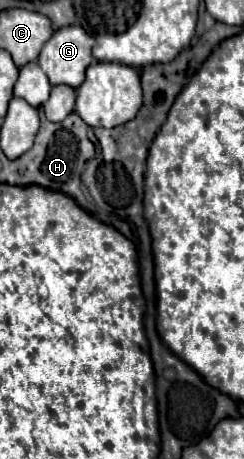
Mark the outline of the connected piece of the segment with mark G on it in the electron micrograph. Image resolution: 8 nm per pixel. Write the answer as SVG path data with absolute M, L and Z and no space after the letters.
M69 25L53 33L43 45L37 63L51 79L51 85L69 85L77 89L85 79L85 69L93 61L93 45L95 39L79 25Z

